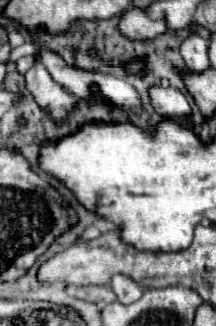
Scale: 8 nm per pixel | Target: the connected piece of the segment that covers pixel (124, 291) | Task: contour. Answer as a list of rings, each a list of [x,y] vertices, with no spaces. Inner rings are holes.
[[[115,275],[111,279],[111,289],[115,291],[115,295],[121,303],[133,303],[143,295],[143,287],[127,275]]]

